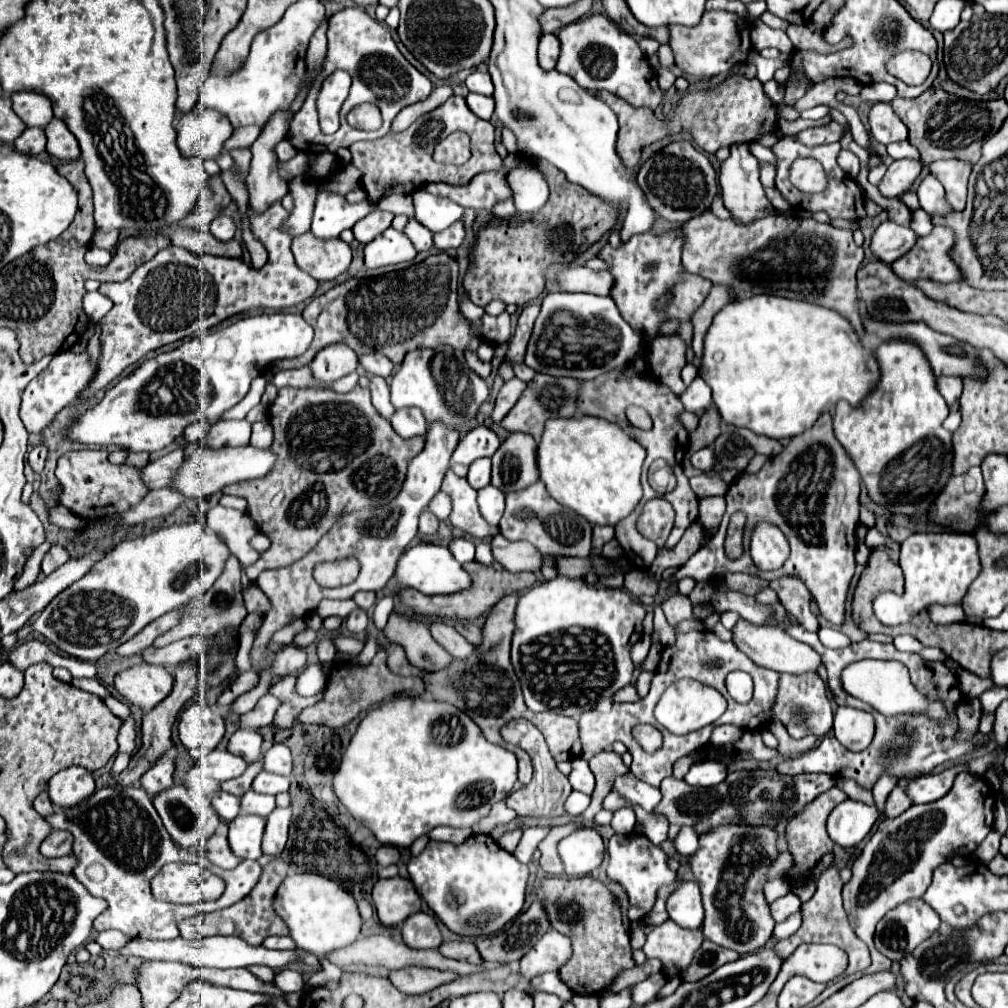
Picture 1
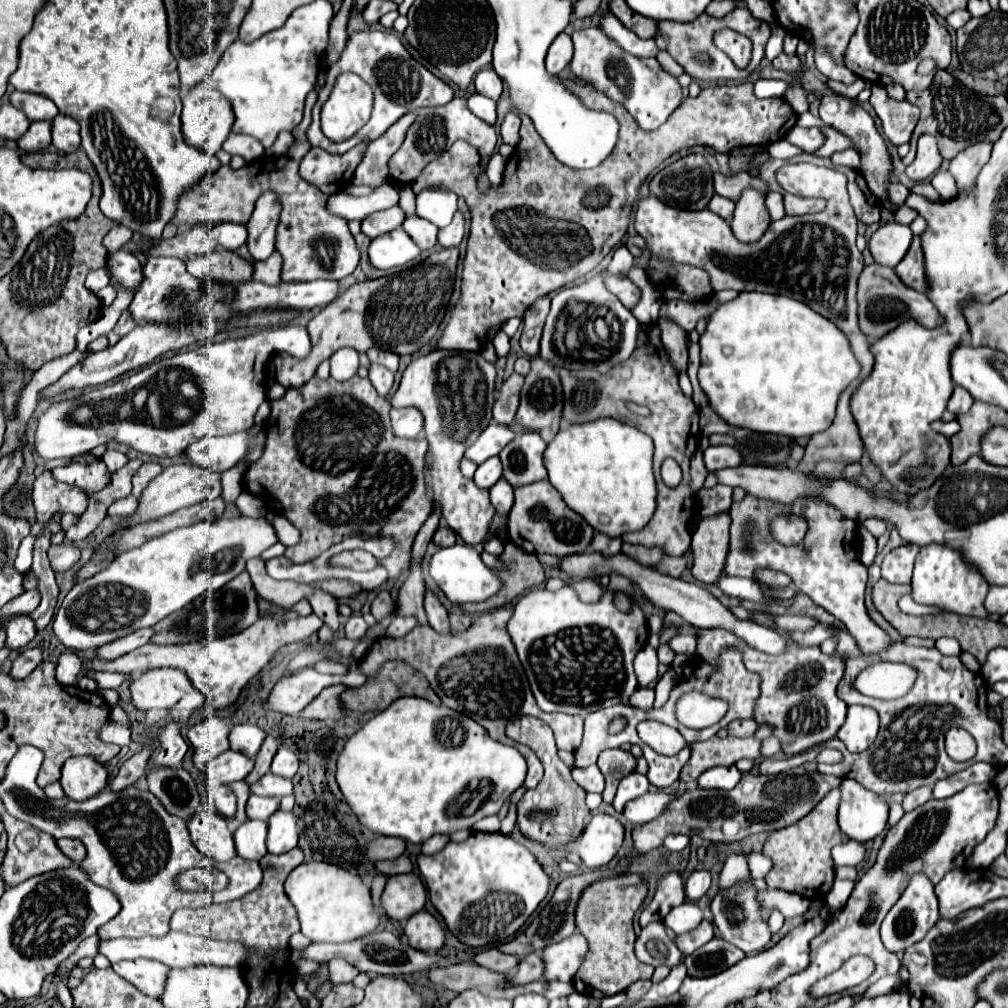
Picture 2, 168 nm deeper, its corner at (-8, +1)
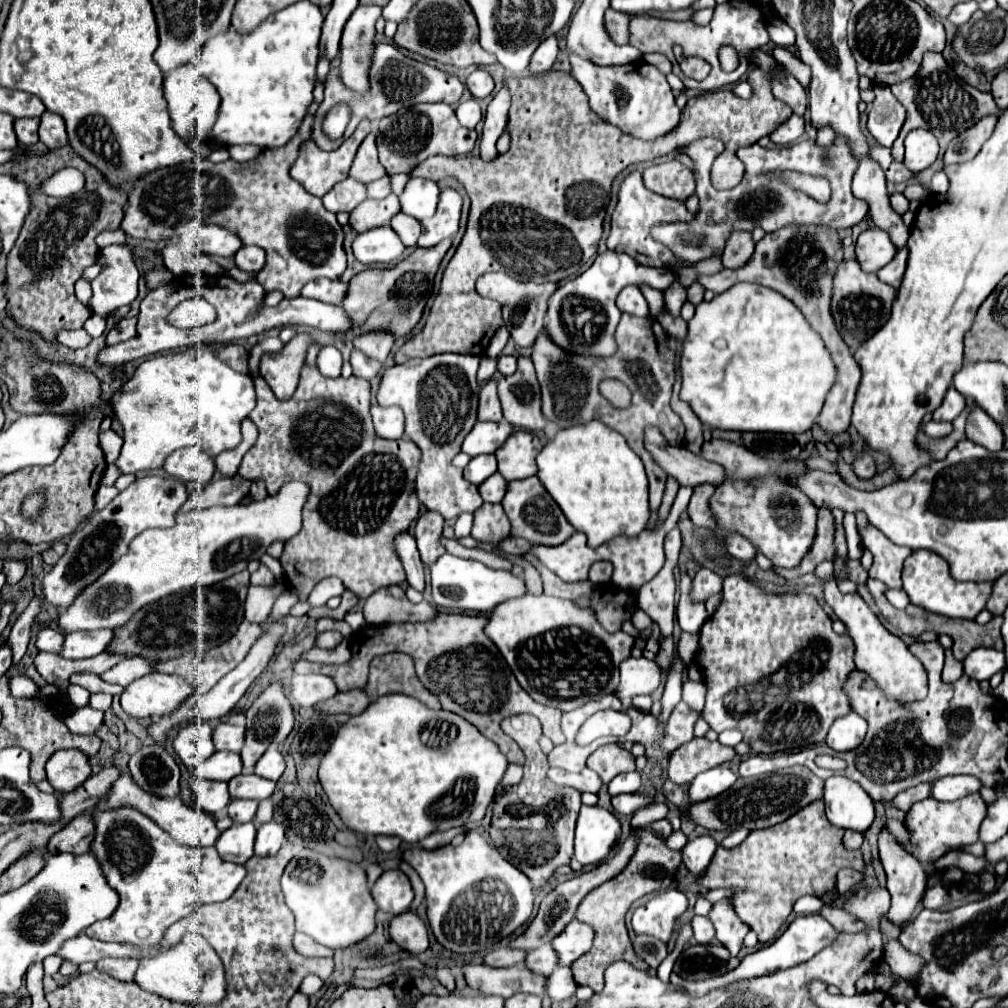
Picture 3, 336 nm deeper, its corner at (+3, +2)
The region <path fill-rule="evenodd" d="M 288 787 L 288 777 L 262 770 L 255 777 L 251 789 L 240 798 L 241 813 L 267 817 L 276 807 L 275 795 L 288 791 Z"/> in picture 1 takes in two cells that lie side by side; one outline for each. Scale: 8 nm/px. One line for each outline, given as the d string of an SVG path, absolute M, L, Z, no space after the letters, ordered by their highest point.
M262 770L255 777L251 786L252 790L256 791L256 793L273 796L282 793L282 791L288 791L288 787L290 787L288 777L282 777L282 775L270 773L265 770Z
M252 788L240 798L241 813L265 818L272 813L275 807L275 796L256 793Z

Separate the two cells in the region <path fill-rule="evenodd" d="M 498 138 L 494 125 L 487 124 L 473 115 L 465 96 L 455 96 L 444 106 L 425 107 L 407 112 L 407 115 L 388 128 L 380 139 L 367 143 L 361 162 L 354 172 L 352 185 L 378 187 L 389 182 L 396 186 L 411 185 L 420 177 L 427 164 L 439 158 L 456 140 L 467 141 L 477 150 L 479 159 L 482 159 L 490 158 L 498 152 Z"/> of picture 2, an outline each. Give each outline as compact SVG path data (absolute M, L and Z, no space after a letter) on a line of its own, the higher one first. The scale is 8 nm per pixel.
M455 96L453 100L450 100L444 106L419 108L415 123L405 134L404 143L389 158L389 181L396 186L413 184L414 180L420 177L427 164L439 158L459 139L464 139L477 150L479 159L490 158L492 154L498 152L496 150L498 138L494 125L487 124L478 116L473 115L467 106L467 98L465 96Z
M417 111L407 112L380 139L367 143L361 162L356 167L352 185L378 187L389 183L388 162L404 143L405 134L415 123Z

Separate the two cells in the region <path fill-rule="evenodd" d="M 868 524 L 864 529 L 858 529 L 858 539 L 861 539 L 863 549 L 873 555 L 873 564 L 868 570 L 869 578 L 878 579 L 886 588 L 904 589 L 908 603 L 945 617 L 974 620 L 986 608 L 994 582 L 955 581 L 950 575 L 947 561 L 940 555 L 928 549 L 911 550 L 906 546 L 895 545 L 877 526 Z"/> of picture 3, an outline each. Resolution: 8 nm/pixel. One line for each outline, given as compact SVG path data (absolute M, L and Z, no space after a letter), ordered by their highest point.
M868 523L864 529L858 529L858 539L861 546L873 555L873 564L868 570L868 576L878 579L886 588L902 588L902 569L905 559L913 553L911 548L895 545L877 526Z
M928 549L913 550L905 559L902 569L902 589L905 590L908 603L954 619L976 619L978 613L986 608L993 587L994 582L955 581L950 575L947 561Z

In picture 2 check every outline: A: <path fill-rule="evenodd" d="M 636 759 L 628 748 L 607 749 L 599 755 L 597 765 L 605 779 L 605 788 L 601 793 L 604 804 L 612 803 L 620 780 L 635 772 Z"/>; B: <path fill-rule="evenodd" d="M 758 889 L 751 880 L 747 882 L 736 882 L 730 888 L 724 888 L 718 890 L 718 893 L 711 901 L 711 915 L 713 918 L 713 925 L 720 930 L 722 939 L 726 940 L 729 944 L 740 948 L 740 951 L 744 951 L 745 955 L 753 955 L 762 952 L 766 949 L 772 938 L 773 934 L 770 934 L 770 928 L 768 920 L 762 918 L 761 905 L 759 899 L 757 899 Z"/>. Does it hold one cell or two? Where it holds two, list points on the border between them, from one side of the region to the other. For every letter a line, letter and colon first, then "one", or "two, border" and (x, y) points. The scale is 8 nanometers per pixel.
A: one
B: one

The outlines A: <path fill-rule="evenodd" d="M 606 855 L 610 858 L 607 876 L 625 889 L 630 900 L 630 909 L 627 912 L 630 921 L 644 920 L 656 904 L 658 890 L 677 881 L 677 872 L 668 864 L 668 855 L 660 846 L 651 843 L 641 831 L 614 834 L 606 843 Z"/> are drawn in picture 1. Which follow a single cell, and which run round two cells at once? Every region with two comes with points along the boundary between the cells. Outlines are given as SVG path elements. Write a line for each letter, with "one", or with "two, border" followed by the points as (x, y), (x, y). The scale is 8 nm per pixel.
A: one

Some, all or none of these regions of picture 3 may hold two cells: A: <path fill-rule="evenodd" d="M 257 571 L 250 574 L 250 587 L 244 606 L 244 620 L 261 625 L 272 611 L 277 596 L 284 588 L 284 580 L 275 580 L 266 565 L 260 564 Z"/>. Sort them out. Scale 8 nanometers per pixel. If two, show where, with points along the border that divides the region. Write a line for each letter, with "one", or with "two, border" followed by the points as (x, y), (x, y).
A: two, border (274, 579), (269, 587), (250, 585)

